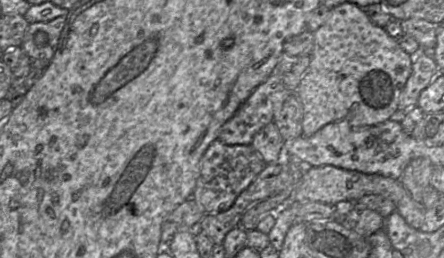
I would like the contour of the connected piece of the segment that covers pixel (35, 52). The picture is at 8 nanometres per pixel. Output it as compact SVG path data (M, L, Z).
M59 16L48 22L31 23L26 28L21 48L32 64L45 69L51 62L61 32L65 26L66 16Z

